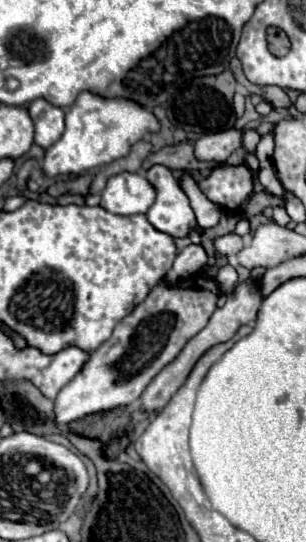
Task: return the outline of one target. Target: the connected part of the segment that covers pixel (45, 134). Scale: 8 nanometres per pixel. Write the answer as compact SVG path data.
M33 100L27 110L35 122L35 142L43 148L55 144L65 130L65 110L53 108L47 100Z

